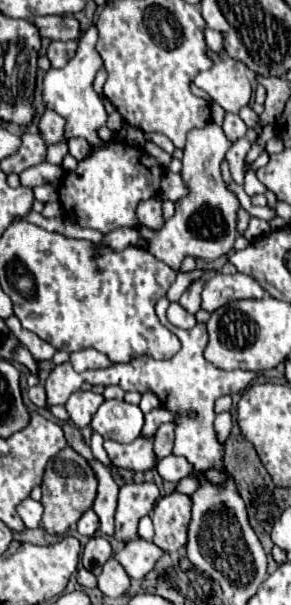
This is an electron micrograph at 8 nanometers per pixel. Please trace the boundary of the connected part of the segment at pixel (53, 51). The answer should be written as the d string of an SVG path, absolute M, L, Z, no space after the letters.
M56 40L56 42L50 42L50 46L46 50L46 56L48 56L52 68L62 68L74 56L76 46L78 46L76 40L68 40L68 42Z

